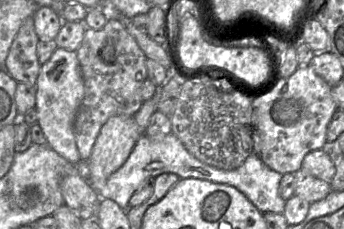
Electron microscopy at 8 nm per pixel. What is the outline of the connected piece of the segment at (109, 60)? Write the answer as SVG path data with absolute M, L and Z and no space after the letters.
M110 16L105 26L99 30L87 28L81 45L76 50L81 74L84 81L84 98L78 107L74 120L74 136L76 146L82 161L87 161L91 155L93 145L102 126L113 116L134 116L143 104L141 88L148 78L146 56L130 35L118 16Z

